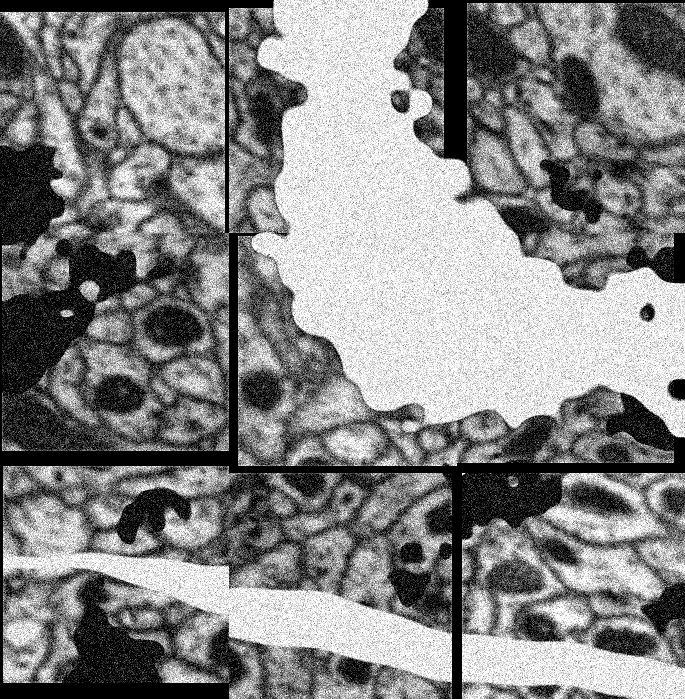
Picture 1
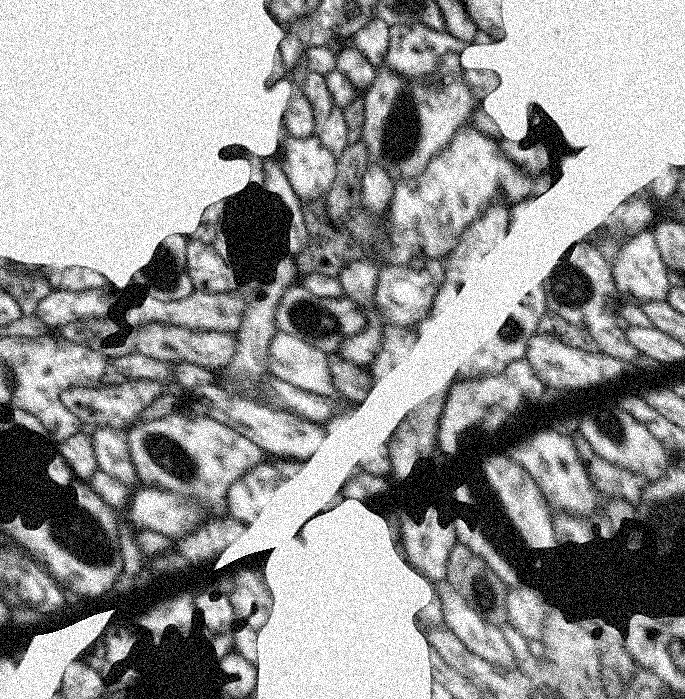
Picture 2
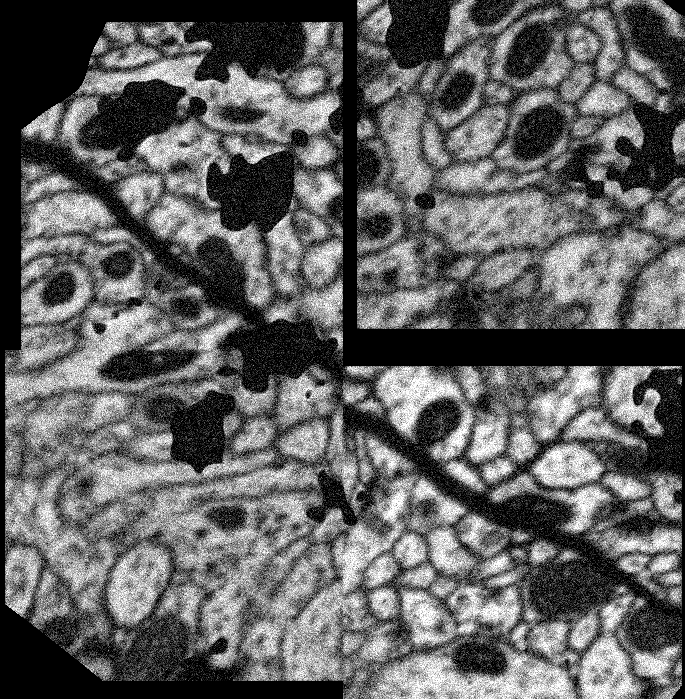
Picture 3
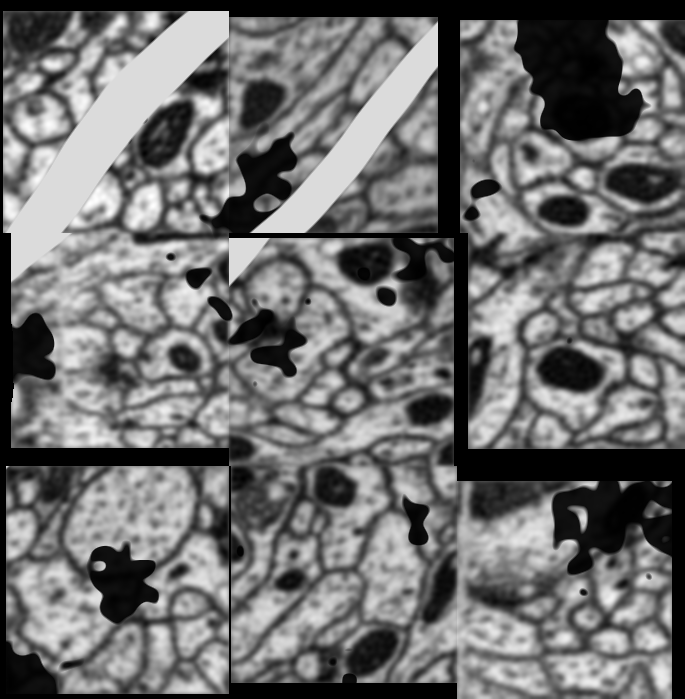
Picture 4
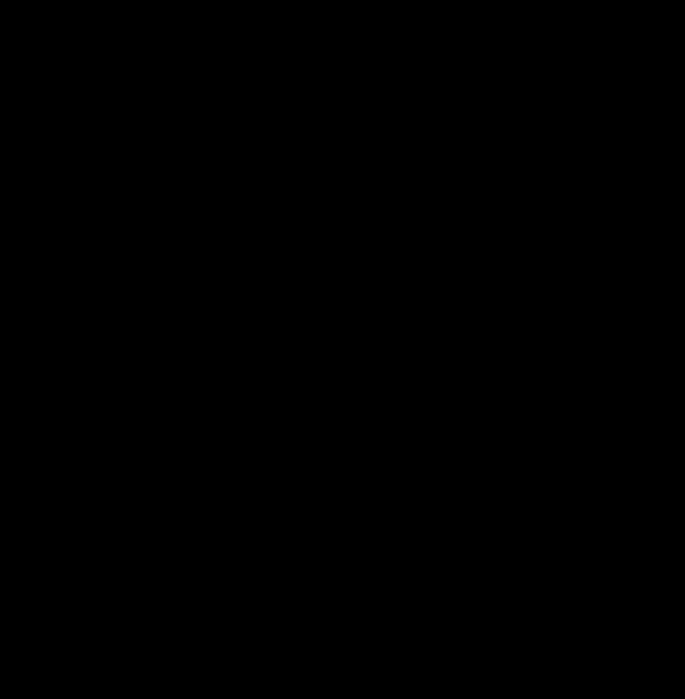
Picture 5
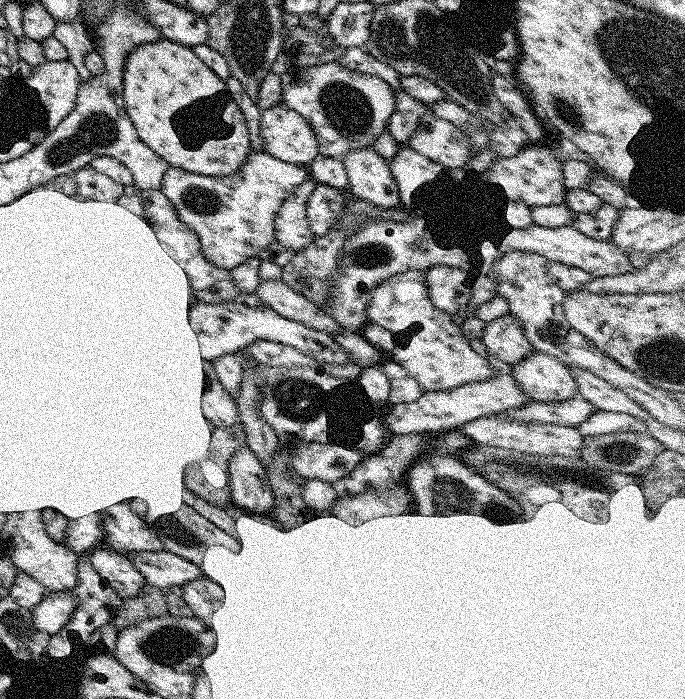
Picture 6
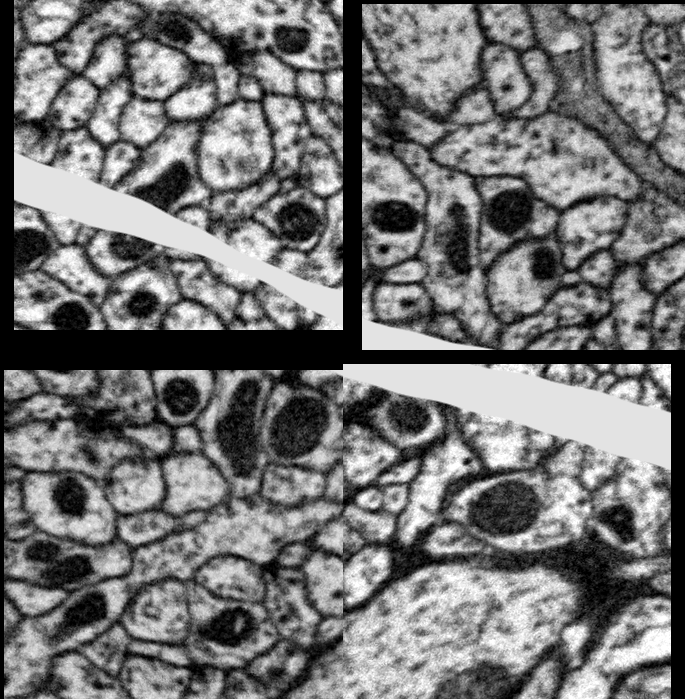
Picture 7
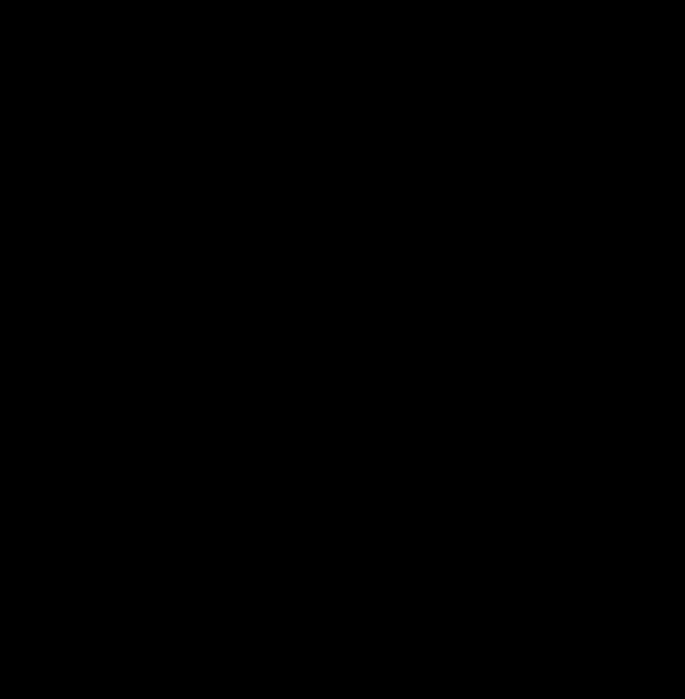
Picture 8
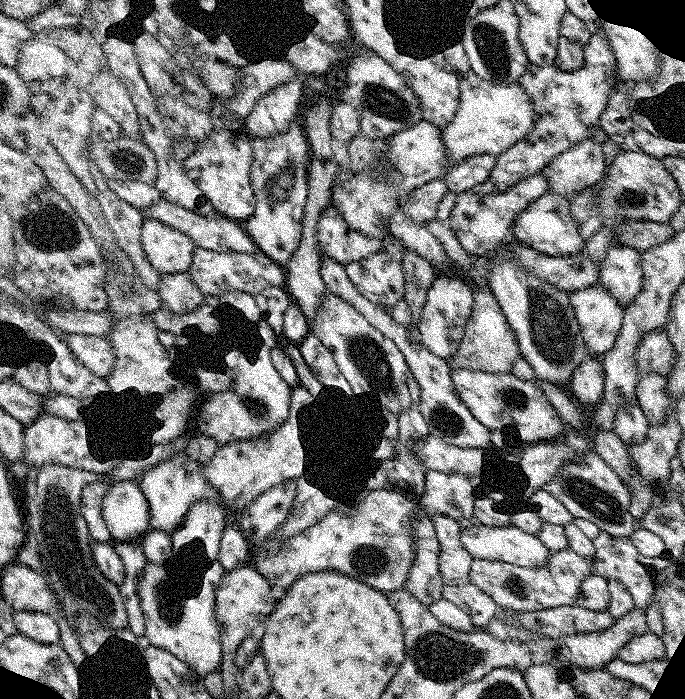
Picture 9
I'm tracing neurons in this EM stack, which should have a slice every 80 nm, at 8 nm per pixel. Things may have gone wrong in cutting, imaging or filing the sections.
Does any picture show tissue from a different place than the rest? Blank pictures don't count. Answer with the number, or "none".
7

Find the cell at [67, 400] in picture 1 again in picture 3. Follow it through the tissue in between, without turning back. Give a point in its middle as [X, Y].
[582, 45]

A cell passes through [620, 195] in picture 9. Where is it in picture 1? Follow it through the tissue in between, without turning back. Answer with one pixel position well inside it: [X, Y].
[216, 638]

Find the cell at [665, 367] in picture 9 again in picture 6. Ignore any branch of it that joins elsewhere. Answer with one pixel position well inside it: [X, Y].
[85, 527]

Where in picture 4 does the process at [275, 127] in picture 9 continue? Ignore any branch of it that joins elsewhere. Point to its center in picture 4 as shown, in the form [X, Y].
[221, 328]

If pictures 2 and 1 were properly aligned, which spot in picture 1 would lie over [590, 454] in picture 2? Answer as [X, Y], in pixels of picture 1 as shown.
[622, 610]

